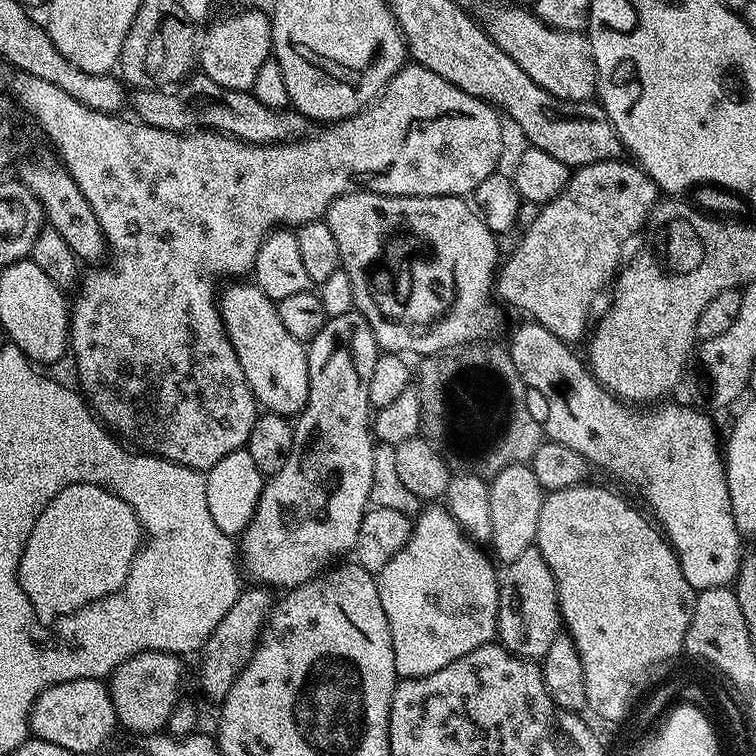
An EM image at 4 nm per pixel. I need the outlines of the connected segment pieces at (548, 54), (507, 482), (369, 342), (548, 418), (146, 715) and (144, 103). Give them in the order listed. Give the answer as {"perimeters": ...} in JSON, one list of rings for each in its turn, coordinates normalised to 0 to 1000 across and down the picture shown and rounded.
{"perimeters":[[[[651,5],[640,16],[638,36],[647,50],[655,56],[717,119],[733,124],[739,132],[783,132],[788,127],[788,89],[778,65],[776,52],[766,42],[745,42],[737,37],[726,37],[709,22],[708,15],[693,11],[676,11],[672,5]]],[[[698,614],[669,616],[657,630],[649,631],[647,646],[648,694],[652,706],[649,724],[656,724],[653,735],[663,747],[671,749],[687,738],[697,725],[705,724],[712,701],[712,680],[717,680],[717,664],[722,651],[714,644],[706,622]]],[[[470,410],[458,415],[447,415],[438,419],[426,431],[426,437],[406,456],[407,467],[407,530],[401,545],[390,552],[389,565],[389,590],[384,595],[384,606],[378,606],[378,616],[368,622],[368,627],[353,631],[349,636],[349,647],[344,655],[341,669],[336,675],[336,685],[331,685],[331,696],[319,704],[315,710],[315,745],[320,753],[321,761],[333,766],[332,771],[339,775],[353,775],[356,779],[380,780],[399,775],[406,767],[414,767],[425,757],[440,750],[446,743],[454,742],[455,735],[470,726],[474,717],[474,696],[479,696],[479,685],[489,671],[489,648],[491,639],[495,638],[495,573],[489,565],[489,489],[492,479],[500,466],[500,456],[484,421],[476,413]]],[[[708,426],[693,427],[698,429],[688,429],[679,437],[677,451],[669,455],[669,464],[672,472],[680,479],[685,495],[692,500],[694,509],[697,509],[705,520],[709,517],[710,521],[725,533],[720,540],[720,550],[717,549],[717,566],[722,573],[724,581],[731,587],[754,590],[754,595],[759,595],[759,601],[767,601],[772,608],[778,610],[784,620],[795,619],[796,623],[806,624],[812,634],[821,635],[823,639],[832,640],[836,646],[847,646],[848,659],[857,665],[858,673],[856,672],[856,676],[865,684],[866,692],[870,694],[874,705],[881,710],[884,718],[889,721],[889,729],[894,731],[902,759],[907,765],[907,770],[913,770],[915,778],[925,780],[927,778],[955,778],[967,774],[974,766],[975,757],[979,755],[979,742],[981,739],[979,718],[981,718],[981,710],[979,702],[974,700],[974,692],[971,690],[971,680],[966,669],[963,634],[958,626],[955,593],[954,589],[952,593],[947,589],[947,566],[942,562],[940,553],[930,550],[926,542],[915,537],[903,540],[899,534],[884,534],[889,532],[873,532],[866,537],[857,537],[848,542],[845,538],[832,537],[829,533],[813,528],[808,519],[803,519],[803,516],[787,503],[782,491],[775,485],[774,478],[769,475],[769,472],[766,476],[766,474],[757,467],[761,464],[758,464],[753,456],[747,455],[745,450],[738,448],[733,442],[728,442],[728,437],[722,437],[722,431],[717,431]]],[[[184,862],[180,868],[164,873],[151,885],[142,906],[146,923],[151,929],[153,951],[160,964],[181,968],[181,975],[185,976],[221,964],[225,944],[230,939],[230,934],[241,925],[238,909],[243,905],[243,878],[238,873],[242,872],[231,862]]],[[[269,98],[250,99],[231,119],[187,116],[176,120],[172,143],[173,138],[180,147],[179,157],[187,164],[226,175],[295,175],[311,185],[324,185],[327,190],[380,190],[382,185],[398,184],[410,169],[407,155],[385,142],[353,143],[332,120],[311,122],[295,116],[288,114],[288,108],[278,108],[278,103]]]]}

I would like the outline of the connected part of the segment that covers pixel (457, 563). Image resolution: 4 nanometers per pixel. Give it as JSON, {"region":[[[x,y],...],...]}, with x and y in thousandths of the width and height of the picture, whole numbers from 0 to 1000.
{"region":[[[587,669],[562,671],[549,684],[540,721],[516,743],[511,743],[511,749],[505,749],[497,762],[500,791],[505,791],[511,823],[516,823],[525,896],[541,899],[574,892],[574,886],[585,886],[585,881],[606,876],[611,865],[622,865],[622,860],[632,860],[632,854],[652,851],[656,841],[661,770],[652,737],[647,731],[646,737],[639,728],[634,718],[612,702]]]}

